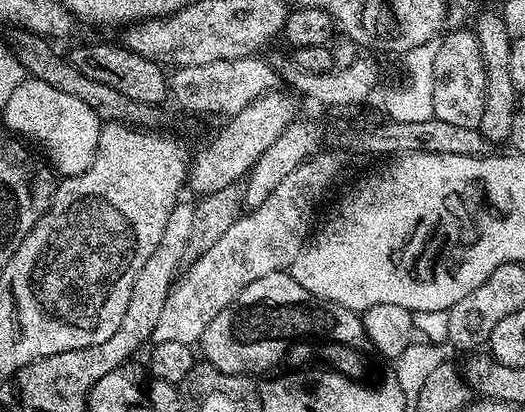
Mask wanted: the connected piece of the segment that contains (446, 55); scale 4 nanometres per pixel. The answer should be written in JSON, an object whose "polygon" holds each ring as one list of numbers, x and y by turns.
{"polygon":[[471,30,450,31,437,42,433,73,433,113,435,119,446,121,447,124,479,128,486,97,486,65]]}

